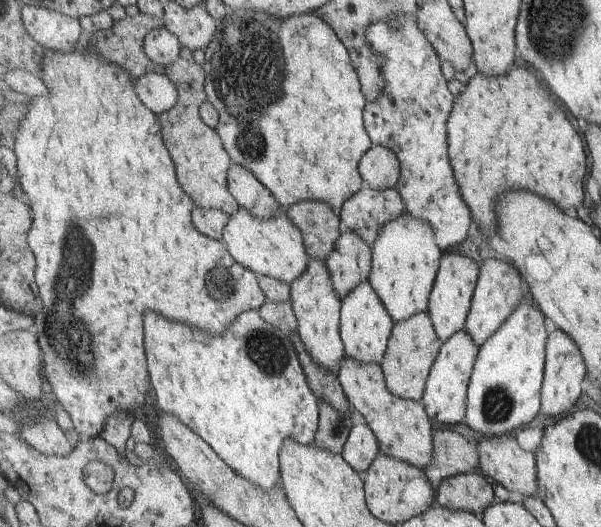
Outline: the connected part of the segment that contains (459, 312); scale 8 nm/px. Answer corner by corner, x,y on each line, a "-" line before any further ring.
445,251
440,261
432,295
429,302
429,313
432,315
437,333
444,343
458,331
465,329
469,312
472,310
472,299
480,279
480,266
475,259
455,251

